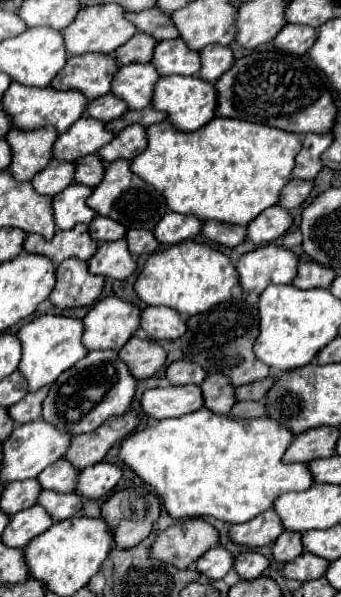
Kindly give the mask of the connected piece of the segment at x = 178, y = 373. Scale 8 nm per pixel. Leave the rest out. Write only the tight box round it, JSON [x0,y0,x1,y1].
[165,361,205,385]

